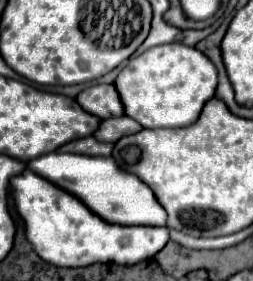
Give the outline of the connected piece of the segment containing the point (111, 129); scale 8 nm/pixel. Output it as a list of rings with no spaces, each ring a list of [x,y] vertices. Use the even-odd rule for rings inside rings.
[[[120,116],[120,118],[106,118],[100,122],[98,130],[92,134],[96,140],[100,142],[118,142],[122,136],[126,134],[136,134],[140,132],[140,124],[128,116]]]

